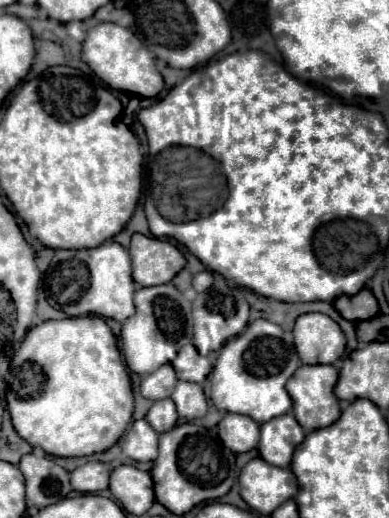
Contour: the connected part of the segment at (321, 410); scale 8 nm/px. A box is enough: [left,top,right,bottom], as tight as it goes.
[288,364,340,432]

